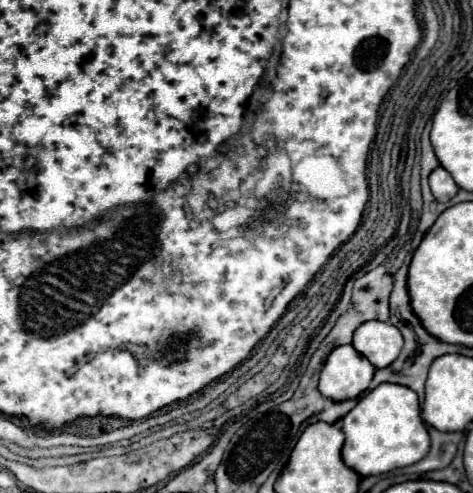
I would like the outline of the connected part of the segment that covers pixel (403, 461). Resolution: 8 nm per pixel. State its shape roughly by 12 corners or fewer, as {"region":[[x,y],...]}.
{"region":[[380,384],[340,420],[360,476],[428,454],[420,402]]}

